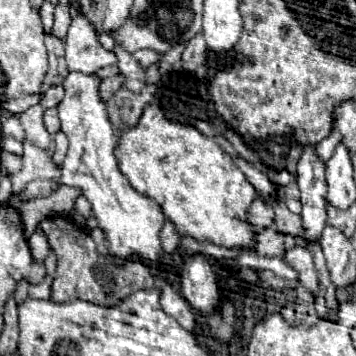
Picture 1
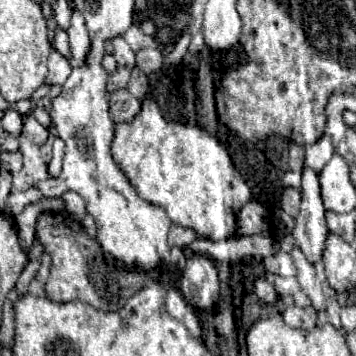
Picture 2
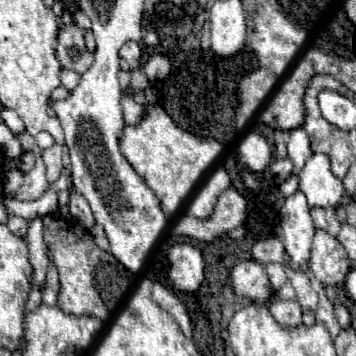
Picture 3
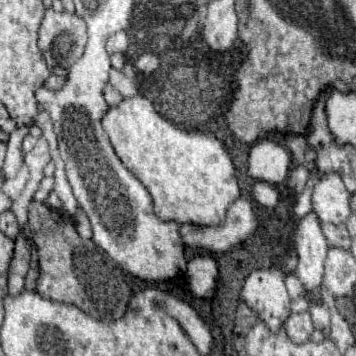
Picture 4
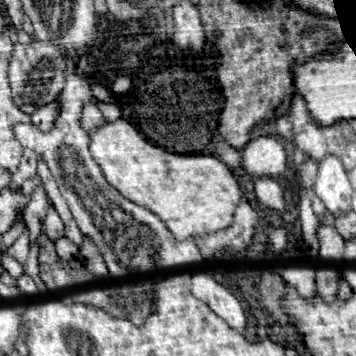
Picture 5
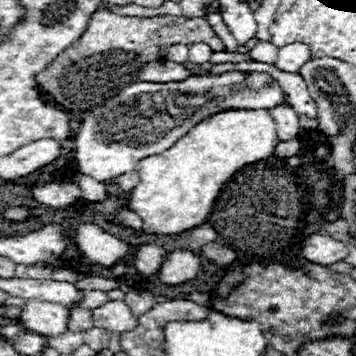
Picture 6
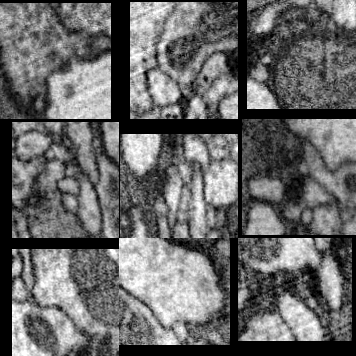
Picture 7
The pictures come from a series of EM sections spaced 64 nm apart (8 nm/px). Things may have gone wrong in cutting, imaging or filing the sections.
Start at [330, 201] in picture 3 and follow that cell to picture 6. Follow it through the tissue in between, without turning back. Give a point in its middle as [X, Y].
[115, 317]

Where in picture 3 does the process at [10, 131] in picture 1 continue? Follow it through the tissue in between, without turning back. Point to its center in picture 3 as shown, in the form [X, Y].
[15, 123]

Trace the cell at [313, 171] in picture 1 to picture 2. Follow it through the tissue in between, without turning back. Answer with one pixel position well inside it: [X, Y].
[310, 231]

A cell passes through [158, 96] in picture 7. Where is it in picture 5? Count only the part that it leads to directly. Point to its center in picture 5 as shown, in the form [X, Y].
[138, 249]

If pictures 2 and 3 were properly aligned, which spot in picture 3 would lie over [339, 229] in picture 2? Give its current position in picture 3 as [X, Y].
[325, 219]

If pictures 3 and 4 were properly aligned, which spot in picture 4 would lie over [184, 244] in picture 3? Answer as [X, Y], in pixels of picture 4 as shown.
[200, 256]

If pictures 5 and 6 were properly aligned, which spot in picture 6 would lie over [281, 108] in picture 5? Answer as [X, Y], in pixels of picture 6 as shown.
[213, 304]

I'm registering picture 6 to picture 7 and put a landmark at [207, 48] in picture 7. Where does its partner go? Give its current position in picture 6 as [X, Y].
[327, 104]

